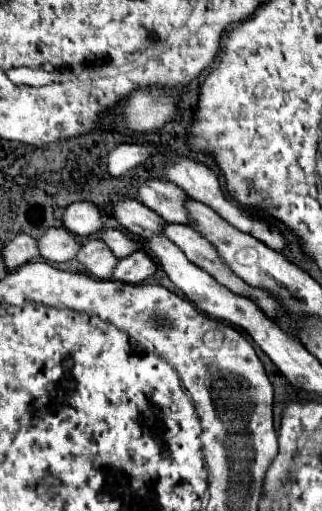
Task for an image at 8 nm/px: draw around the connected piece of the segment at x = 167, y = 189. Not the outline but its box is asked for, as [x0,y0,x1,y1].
[138,180,188,224]

